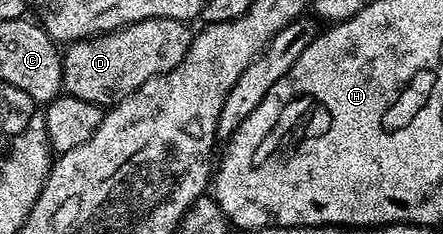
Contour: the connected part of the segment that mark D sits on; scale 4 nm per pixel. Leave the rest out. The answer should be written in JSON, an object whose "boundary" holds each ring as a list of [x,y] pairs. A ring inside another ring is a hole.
{"boundary":[[[157,17],[125,25],[113,33],[72,41],[62,53],[62,87],[69,96],[103,107],[128,99],[148,79],[172,71],[188,55],[191,26],[185,21]]]}

